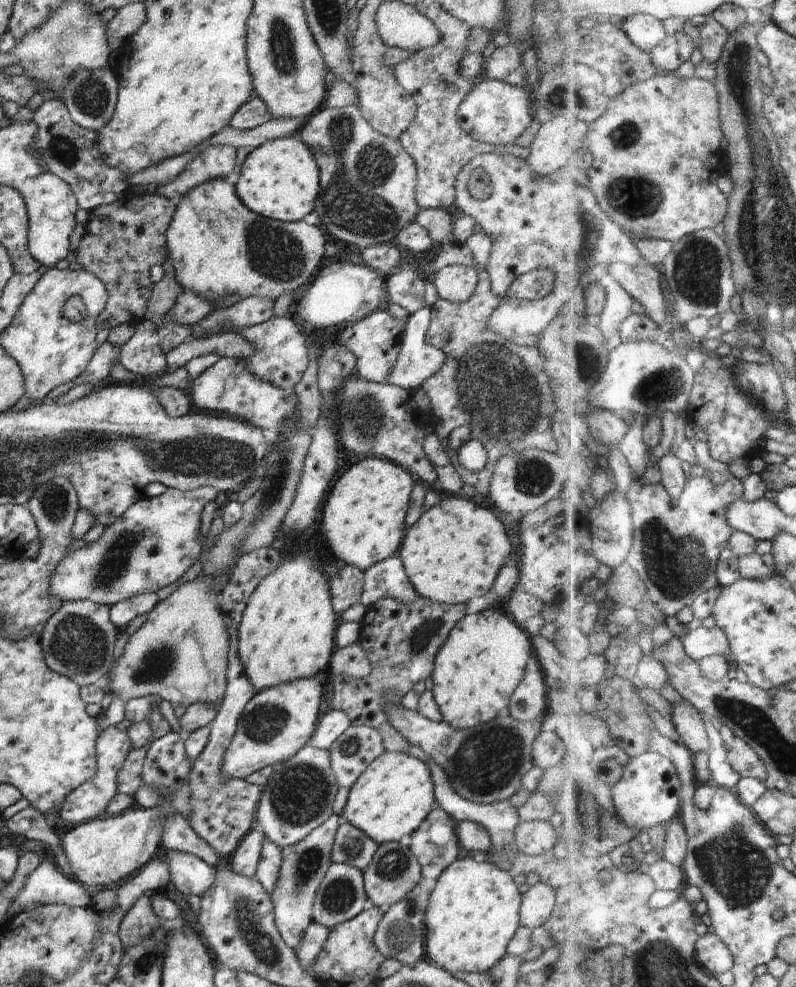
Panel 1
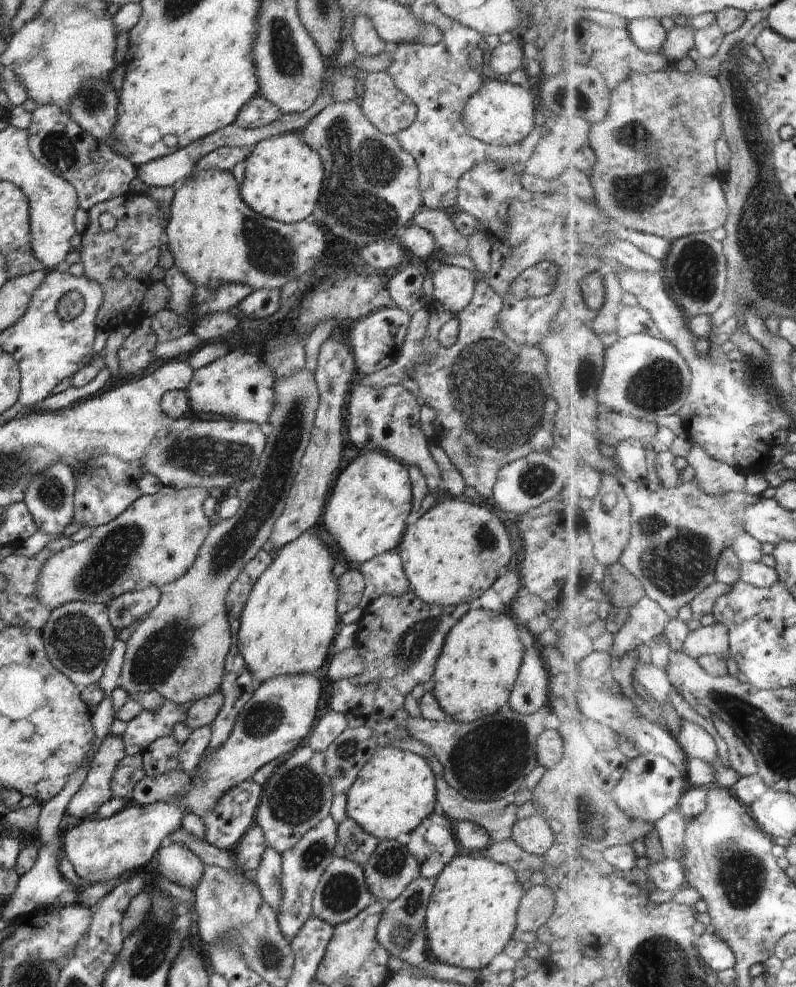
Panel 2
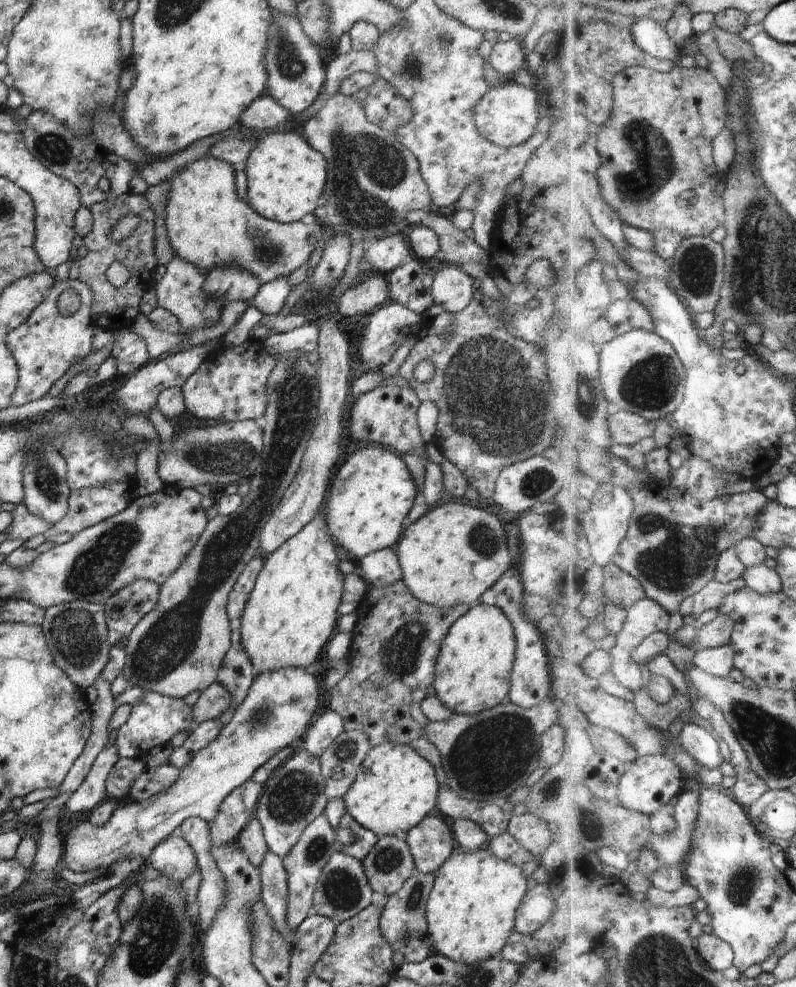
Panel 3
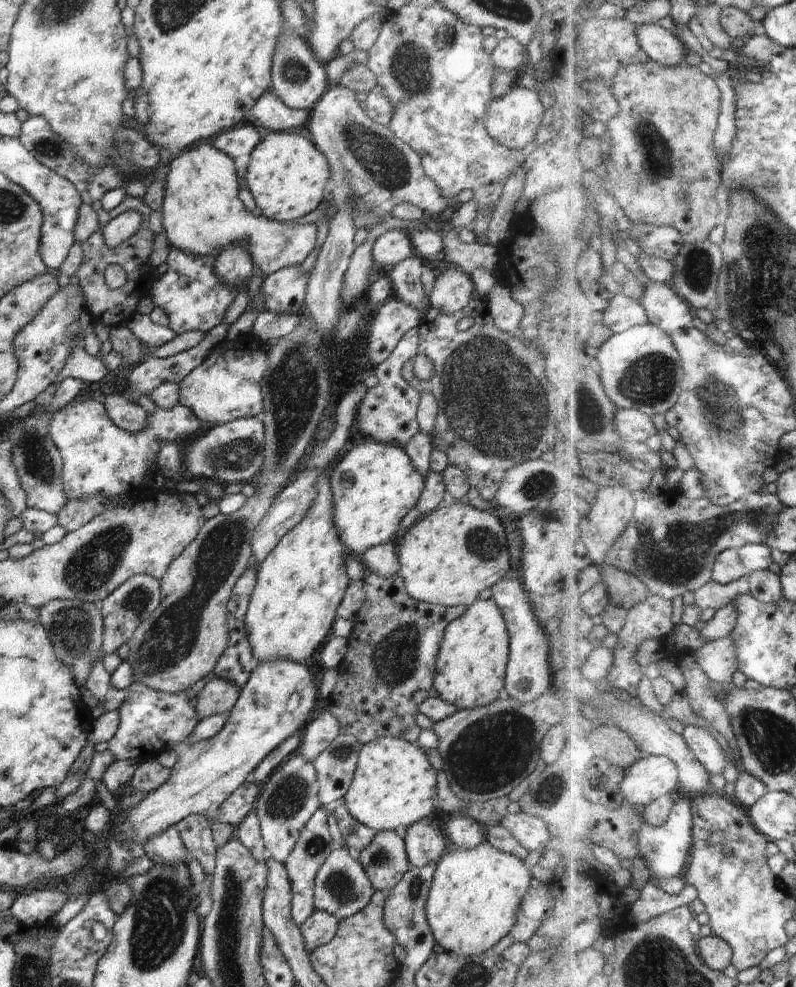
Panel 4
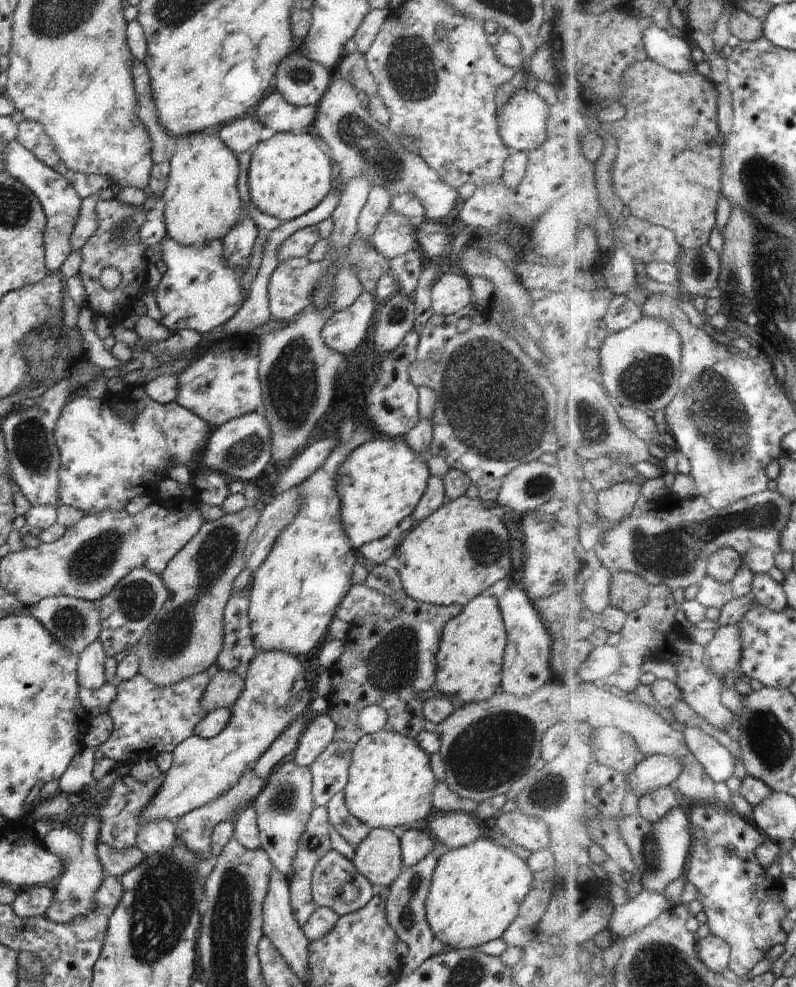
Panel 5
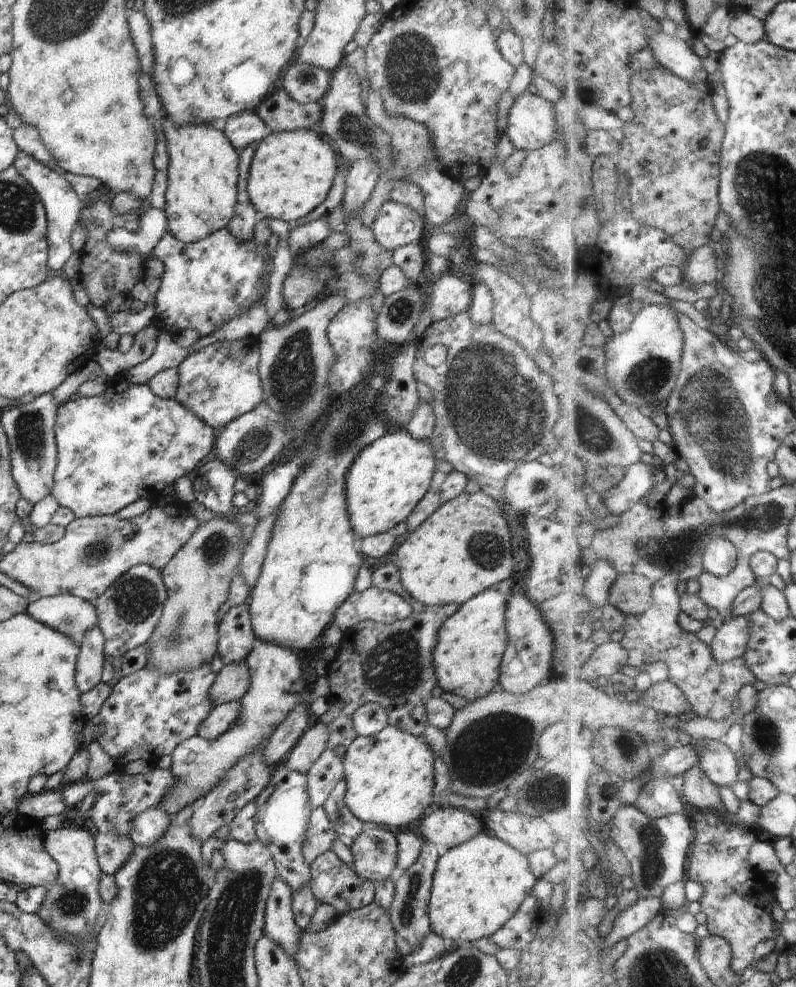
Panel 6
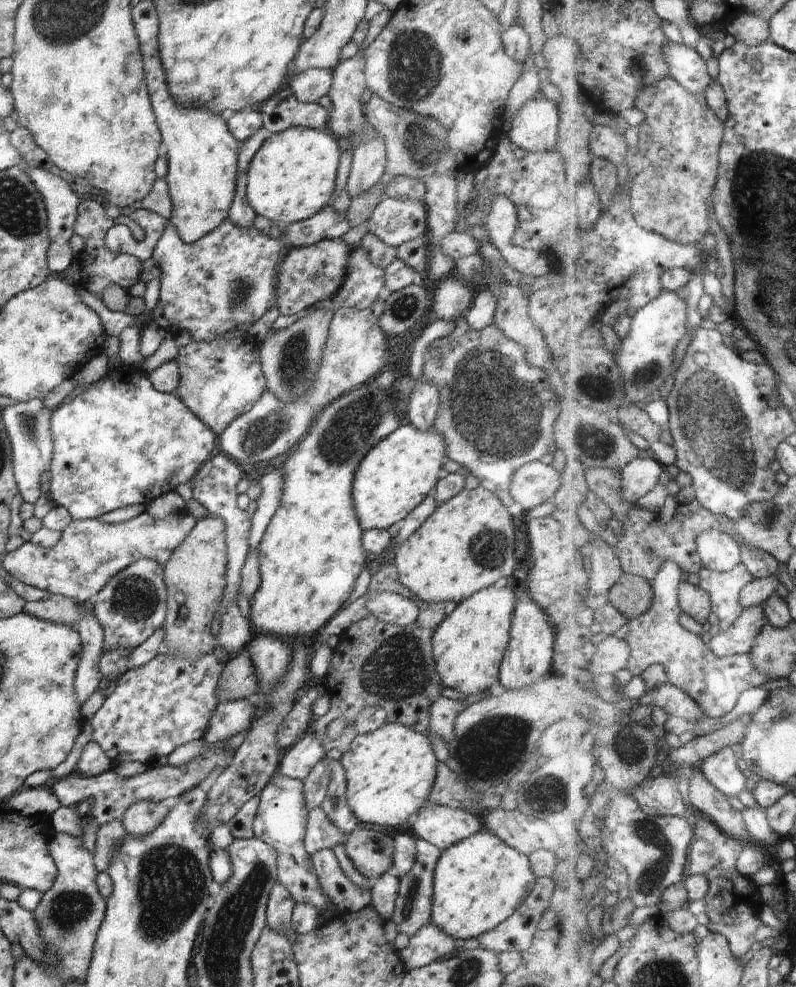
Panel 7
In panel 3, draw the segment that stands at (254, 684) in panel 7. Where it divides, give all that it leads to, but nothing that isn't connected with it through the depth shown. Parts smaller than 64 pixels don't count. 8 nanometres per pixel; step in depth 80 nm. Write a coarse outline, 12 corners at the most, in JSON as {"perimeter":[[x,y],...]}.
{"perimeter":[[220,683],[200,693],[193,707],[197,724],[218,719],[231,703]]}

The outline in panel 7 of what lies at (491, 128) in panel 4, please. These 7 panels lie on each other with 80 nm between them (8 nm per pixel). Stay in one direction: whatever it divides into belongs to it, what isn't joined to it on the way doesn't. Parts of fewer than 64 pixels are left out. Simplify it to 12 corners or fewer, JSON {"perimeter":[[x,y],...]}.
{"perimeter":[[527,100],[505,134],[528,153],[556,151],[558,104]]}

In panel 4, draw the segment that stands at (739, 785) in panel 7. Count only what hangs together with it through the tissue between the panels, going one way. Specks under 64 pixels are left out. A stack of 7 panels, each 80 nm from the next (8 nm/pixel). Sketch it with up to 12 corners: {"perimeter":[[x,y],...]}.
{"perimeter":[[689,725],[683,735],[712,775],[729,761],[710,730]]}

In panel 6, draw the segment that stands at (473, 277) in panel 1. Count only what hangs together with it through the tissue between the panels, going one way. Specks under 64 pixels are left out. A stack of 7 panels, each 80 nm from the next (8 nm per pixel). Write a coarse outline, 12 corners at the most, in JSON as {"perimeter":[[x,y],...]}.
{"perimeter":[[446,272],[430,284],[432,322],[469,310],[473,287]]}

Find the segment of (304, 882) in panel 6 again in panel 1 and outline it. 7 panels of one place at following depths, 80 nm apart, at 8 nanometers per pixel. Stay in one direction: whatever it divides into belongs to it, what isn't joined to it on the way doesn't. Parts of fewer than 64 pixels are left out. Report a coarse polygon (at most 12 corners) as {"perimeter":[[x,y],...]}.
{"perimeter":[[306,745],[264,785],[255,825],[283,850],[335,813],[329,750]]}

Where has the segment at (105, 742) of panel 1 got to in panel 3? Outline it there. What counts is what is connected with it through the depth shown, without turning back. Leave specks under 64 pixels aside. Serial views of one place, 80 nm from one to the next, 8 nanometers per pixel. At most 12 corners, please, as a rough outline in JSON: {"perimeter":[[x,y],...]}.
{"perimeter":[[116,745],[96,756],[65,807],[90,814],[108,803],[105,782],[120,757]]}

